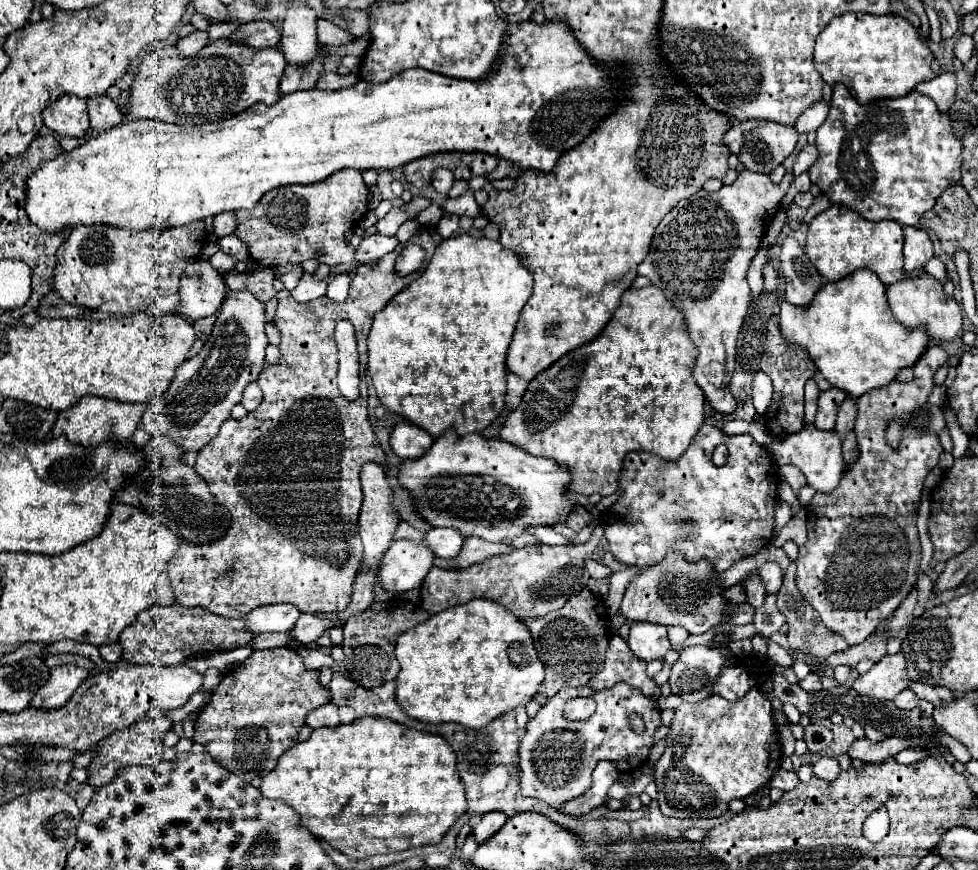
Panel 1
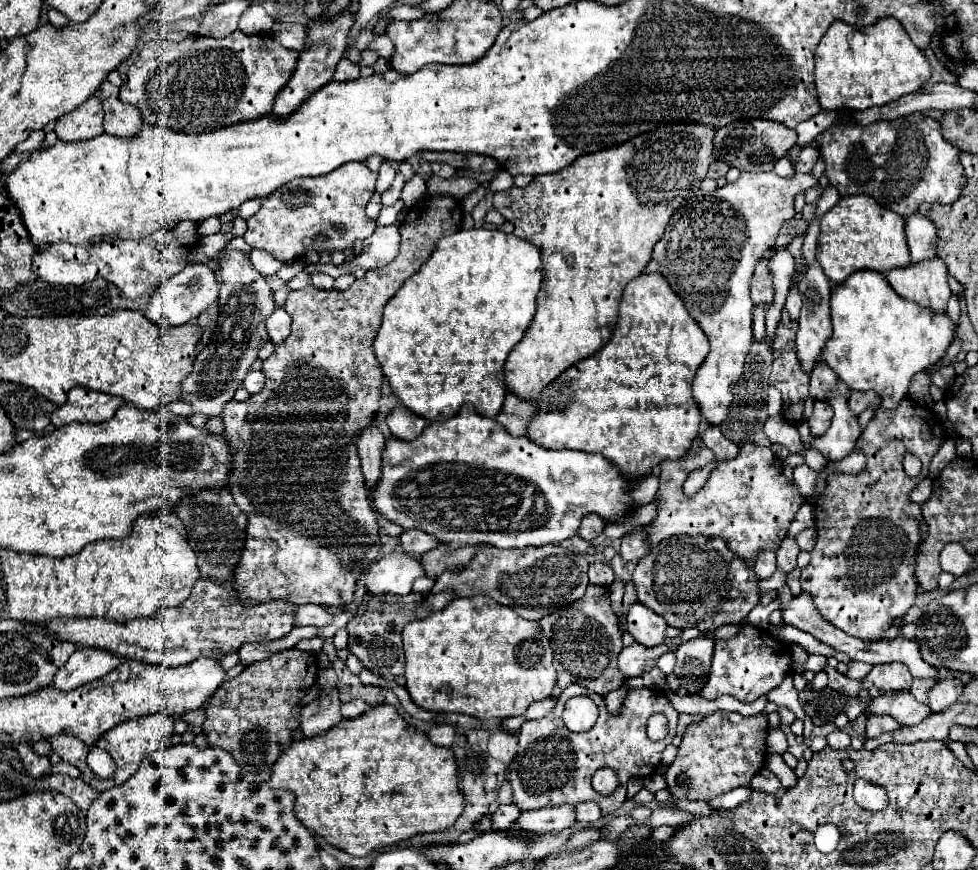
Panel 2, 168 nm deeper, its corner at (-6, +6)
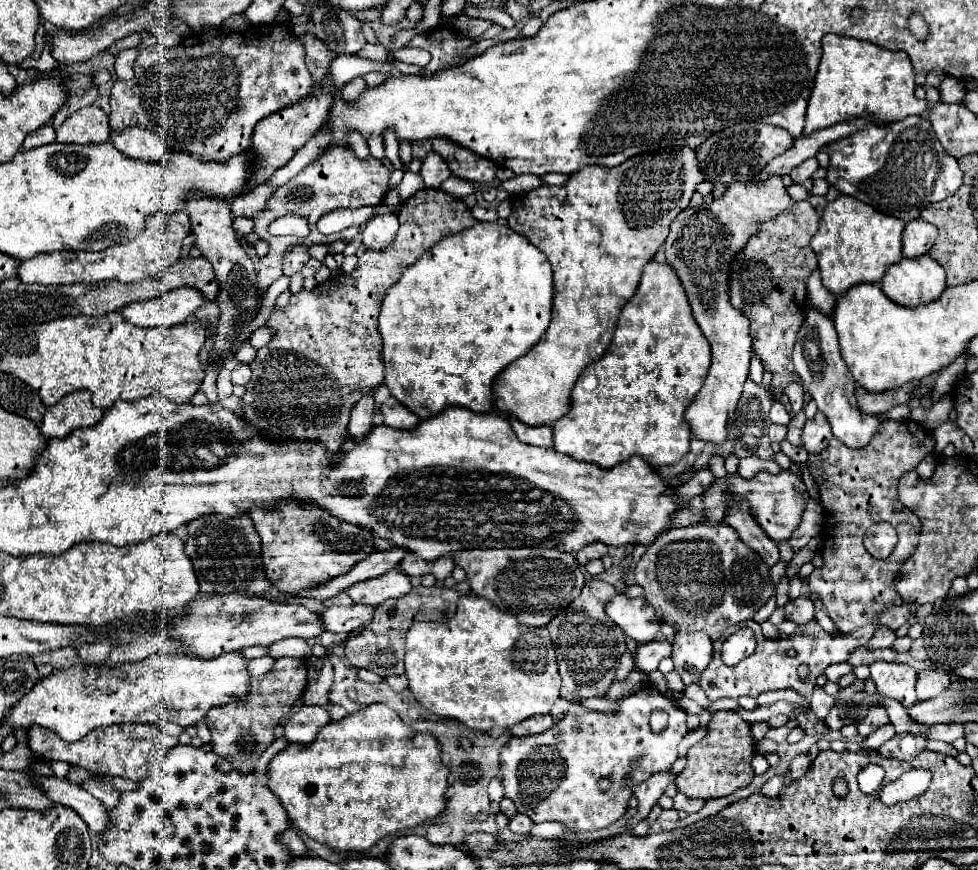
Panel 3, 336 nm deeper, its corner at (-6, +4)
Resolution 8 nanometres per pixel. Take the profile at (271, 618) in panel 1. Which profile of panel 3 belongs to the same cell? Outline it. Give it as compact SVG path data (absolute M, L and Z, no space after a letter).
M352 605L352 607L328 607L320 617L326 631L332 633L350 633L358 627L370 623L374 607Z

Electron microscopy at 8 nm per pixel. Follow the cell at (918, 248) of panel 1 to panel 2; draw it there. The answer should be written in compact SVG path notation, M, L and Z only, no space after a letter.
M920 213L906 217L906 241L914 263L936 255L936 225Z

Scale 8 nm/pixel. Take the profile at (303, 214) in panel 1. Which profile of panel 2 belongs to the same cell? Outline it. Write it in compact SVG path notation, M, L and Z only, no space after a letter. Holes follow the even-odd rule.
M358 161L346 163L322 177L294 179L264 199L264 205L258 209L258 213L248 219L248 231L244 233L244 239L250 247L268 251L282 263L290 263L304 255L302 241L306 237L312 239L316 251L346 251L348 247L352 249L356 239L366 239L376 229L376 221L368 219L364 213L366 203L376 191L376 179L378 173L370 171L366 163ZM338 225L344 225L346 231L340 233L336 229ZM320 235L324 235L326 239L320 241Z

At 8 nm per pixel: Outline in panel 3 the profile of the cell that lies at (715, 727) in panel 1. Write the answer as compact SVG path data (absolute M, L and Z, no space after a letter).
M731 710L715 712L702 741L688 749L688 763L674 781L678 791L682 791L688 797L708 801L716 797L726 797L736 789L746 787L754 777L750 765L754 757L754 745L756 741L752 737L750 725L737 713Z

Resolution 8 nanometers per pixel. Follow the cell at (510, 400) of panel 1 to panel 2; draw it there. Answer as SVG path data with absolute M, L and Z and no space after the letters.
M508 393L506 401L502 405L502 411L498 413L496 421L514 437L526 435L528 423L534 417L534 413L538 413L536 403L528 403L524 399L518 399L516 395Z

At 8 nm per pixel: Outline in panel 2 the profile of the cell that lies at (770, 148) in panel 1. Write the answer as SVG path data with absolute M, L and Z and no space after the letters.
M766 119L742 121L720 127L714 133L714 157L740 171L772 171L774 163L782 159L794 143L796 143L796 131L788 129L786 125Z

